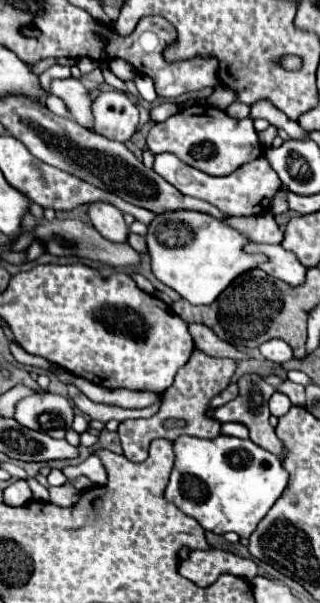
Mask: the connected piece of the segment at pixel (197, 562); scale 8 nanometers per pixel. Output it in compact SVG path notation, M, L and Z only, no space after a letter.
M190 551L184 561L180 561L180 573L194 581L200 587L212 585L220 573L234 573L242 575L248 581L256 577L256 563L252 559L238 557L228 551Z

